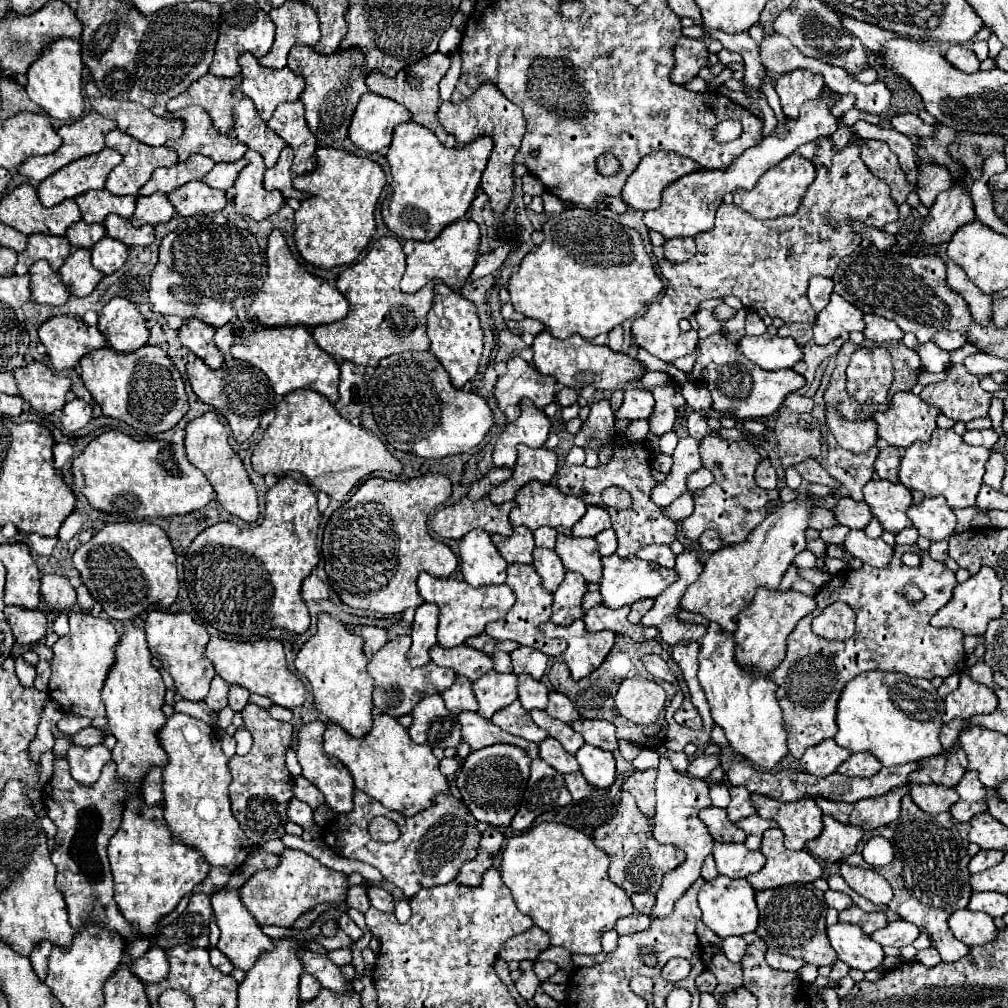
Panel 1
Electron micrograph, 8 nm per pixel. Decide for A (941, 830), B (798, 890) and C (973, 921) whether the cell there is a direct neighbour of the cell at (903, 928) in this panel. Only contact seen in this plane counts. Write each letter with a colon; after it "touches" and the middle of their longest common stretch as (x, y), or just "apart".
A: touches (912, 923)
B: apart
C: apart

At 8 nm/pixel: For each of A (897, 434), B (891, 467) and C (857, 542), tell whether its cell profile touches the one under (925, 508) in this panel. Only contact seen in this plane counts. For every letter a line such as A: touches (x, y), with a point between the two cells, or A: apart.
A: apart
B: apart
C: apart

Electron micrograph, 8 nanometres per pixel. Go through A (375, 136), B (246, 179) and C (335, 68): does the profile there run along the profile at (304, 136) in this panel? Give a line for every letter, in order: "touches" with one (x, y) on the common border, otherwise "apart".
A: apart
B: apart
C: touches (307, 123)

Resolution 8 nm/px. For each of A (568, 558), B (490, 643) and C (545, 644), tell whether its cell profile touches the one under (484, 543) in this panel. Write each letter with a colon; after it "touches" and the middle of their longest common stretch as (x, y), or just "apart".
A: apart
B: apart
C: touches (505, 573)

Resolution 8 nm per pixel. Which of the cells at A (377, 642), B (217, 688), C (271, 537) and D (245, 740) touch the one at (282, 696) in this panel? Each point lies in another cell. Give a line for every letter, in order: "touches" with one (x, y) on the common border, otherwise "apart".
A: apart
B: touches (222, 678)
C: touches (256, 640)
D: apart

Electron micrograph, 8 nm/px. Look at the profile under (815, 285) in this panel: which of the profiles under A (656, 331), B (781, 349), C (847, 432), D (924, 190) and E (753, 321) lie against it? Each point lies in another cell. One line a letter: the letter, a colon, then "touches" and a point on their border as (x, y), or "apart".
A: touches (807, 289)
B: apart
C: apart
D: apart
E: apart

